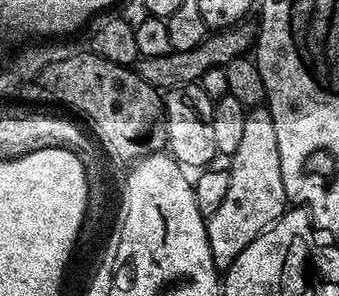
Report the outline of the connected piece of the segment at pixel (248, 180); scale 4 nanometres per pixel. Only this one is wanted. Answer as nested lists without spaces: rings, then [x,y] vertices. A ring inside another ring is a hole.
[[[257,106],[248,113],[246,126],[238,150],[230,157],[227,165],[228,185],[226,198],[218,202],[218,210],[206,217],[208,245],[218,270],[227,270],[275,220],[280,219],[289,207],[286,186],[282,186],[282,161],[278,159],[278,137],[274,134],[274,122],[267,107]]]

